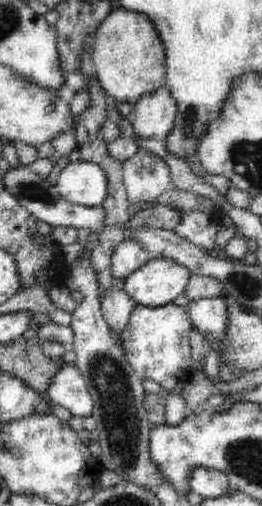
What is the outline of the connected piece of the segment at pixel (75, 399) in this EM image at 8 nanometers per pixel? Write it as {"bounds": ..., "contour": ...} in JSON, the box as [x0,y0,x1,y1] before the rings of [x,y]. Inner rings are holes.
{"bounds":[46,361,93,416],"contour":[[[65,361],[58,367],[46,390],[48,398],[68,409],[74,416],[91,416],[93,414],[93,398],[89,393],[88,383],[80,369]]]}

